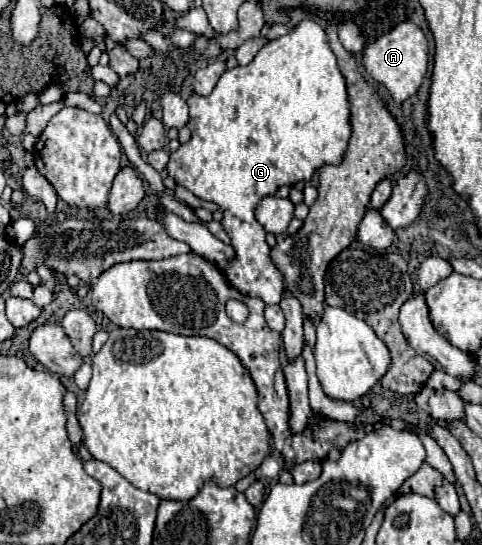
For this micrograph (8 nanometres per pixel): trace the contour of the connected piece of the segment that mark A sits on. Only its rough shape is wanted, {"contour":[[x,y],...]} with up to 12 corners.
{"contour":[[402,21],[366,45],[366,71],[394,101],[426,77],[428,39]]}

